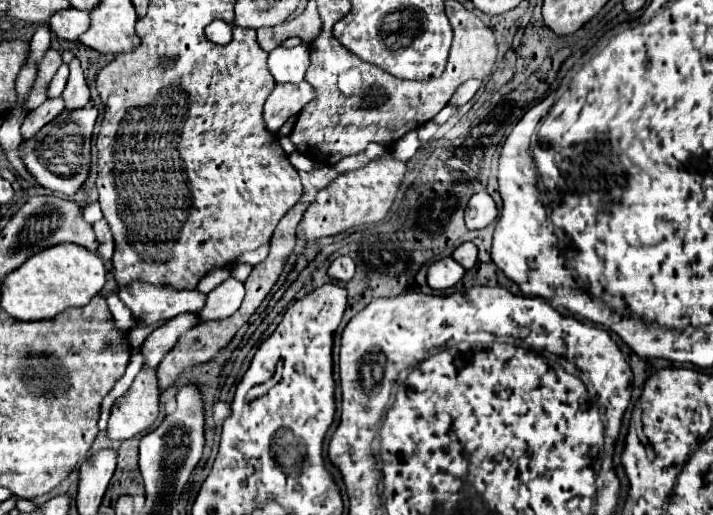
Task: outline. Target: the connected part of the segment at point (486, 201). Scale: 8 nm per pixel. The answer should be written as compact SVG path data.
M482 190L470 198L470 206L466 210L466 226L470 230L486 228L490 222L496 220L496 216L498 216L496 202L492 200L492 196L486 190Z

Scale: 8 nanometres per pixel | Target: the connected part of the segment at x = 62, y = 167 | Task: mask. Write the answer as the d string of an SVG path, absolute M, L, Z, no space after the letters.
M80 108L72 112L66 110L56 120L46 124L34 138L20 144L20 156L40 186L48 188L58 196L74 196L82 188L90 174L90 140L96 118L96 108Z

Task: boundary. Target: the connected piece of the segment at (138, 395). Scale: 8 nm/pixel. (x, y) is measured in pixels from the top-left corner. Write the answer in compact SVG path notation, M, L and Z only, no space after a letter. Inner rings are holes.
M140 370L138 376L134 378L130 390L122 398L118 398L118 402L112 408L112 414L110 414L110 420L108 420L108 438L112 442L130 440L138 432L148 430L152 426L152 422L158 418L158 406L160 406L158 396L160 396L160 392L158 392L156 370Z

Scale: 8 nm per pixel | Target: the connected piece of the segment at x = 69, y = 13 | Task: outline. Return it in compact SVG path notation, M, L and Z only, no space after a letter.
M66 8L50 18L50 30L60 40L78 40L80 34L84 34L90 26L90 14Z

